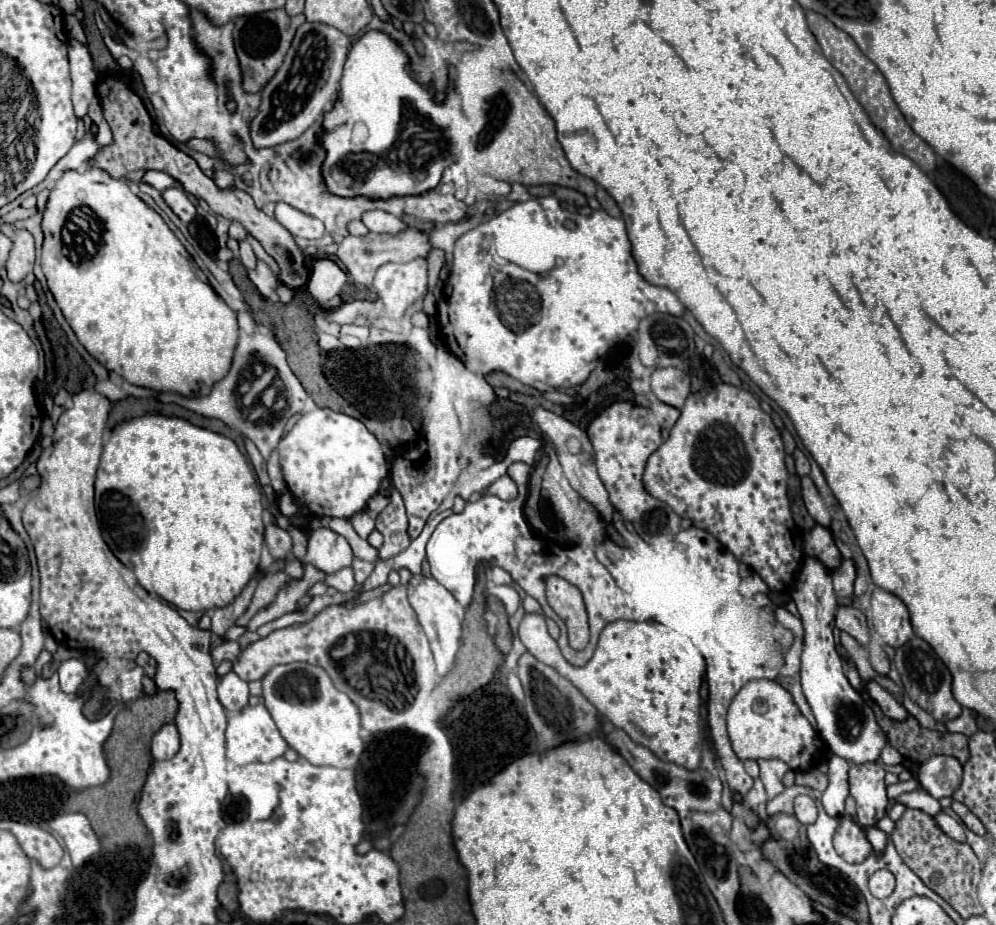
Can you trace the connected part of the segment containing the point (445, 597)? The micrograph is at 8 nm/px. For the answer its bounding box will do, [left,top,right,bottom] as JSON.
[409,575,465,677]

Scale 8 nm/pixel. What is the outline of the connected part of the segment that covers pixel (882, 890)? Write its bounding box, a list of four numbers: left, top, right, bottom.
[869,869,895,899]

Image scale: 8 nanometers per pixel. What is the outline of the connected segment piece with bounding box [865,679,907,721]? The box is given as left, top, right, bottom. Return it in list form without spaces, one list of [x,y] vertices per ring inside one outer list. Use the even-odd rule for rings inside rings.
[[[871,679],[865,687],[867,687],[867,693],[871,695],[871,699],[883,709],[885,715],[889,715],[891,719],[897,719],[897,721],[901,721],[901,719],[907,717],[905,707],[903,707],[901,703],[897,703],[897,701],[893,699],[893,695],[887,693],[875,679]]]

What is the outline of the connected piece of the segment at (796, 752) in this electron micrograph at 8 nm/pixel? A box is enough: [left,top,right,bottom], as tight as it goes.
[727,679,829,771]

